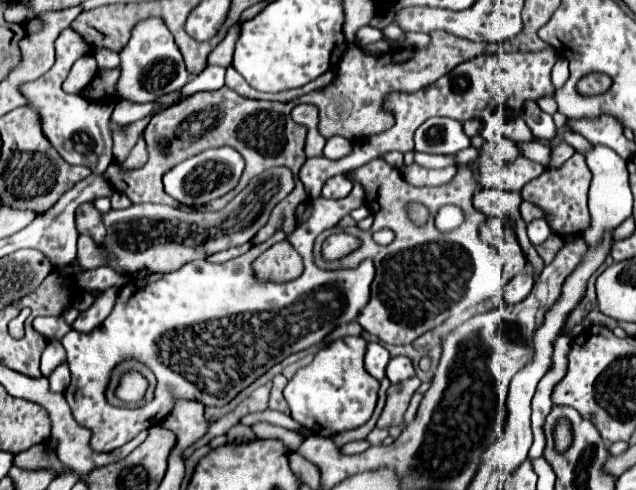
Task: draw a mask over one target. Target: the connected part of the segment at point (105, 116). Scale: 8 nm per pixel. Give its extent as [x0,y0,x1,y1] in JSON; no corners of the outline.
[20,28,114,204]

